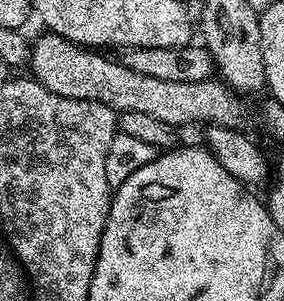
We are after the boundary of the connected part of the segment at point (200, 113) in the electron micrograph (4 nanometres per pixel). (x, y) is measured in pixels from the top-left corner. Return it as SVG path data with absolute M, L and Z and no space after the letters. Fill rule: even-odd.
M42 34L30 46L30 74L58 96L70 97L72 100L100 101L117 112L150 112L150 116L155 116L173 128L188 126L191 122L233 128L245 125L244 100L237 91L231 90L219 80L194 84L154 80L154 76L142 76L142 72L134 72L120 61L107 58L104 55L107 53L77 46L75 42L58 34Z

